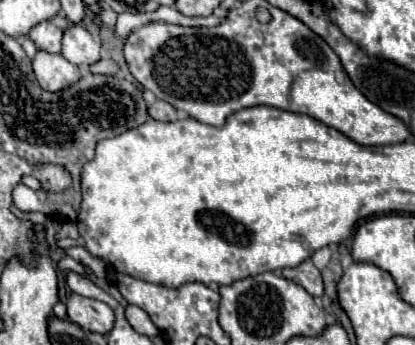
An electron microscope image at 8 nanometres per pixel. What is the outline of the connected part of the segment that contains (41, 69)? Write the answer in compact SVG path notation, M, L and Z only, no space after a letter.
M38 51L32 65L34 65L34 73L36 73L36 79L38 79L40 87L46 89L46 91L62 91L62 89L74 85L80 79L80 67L74 65L74 63L68 63L60 53L52 55L48 51Z

